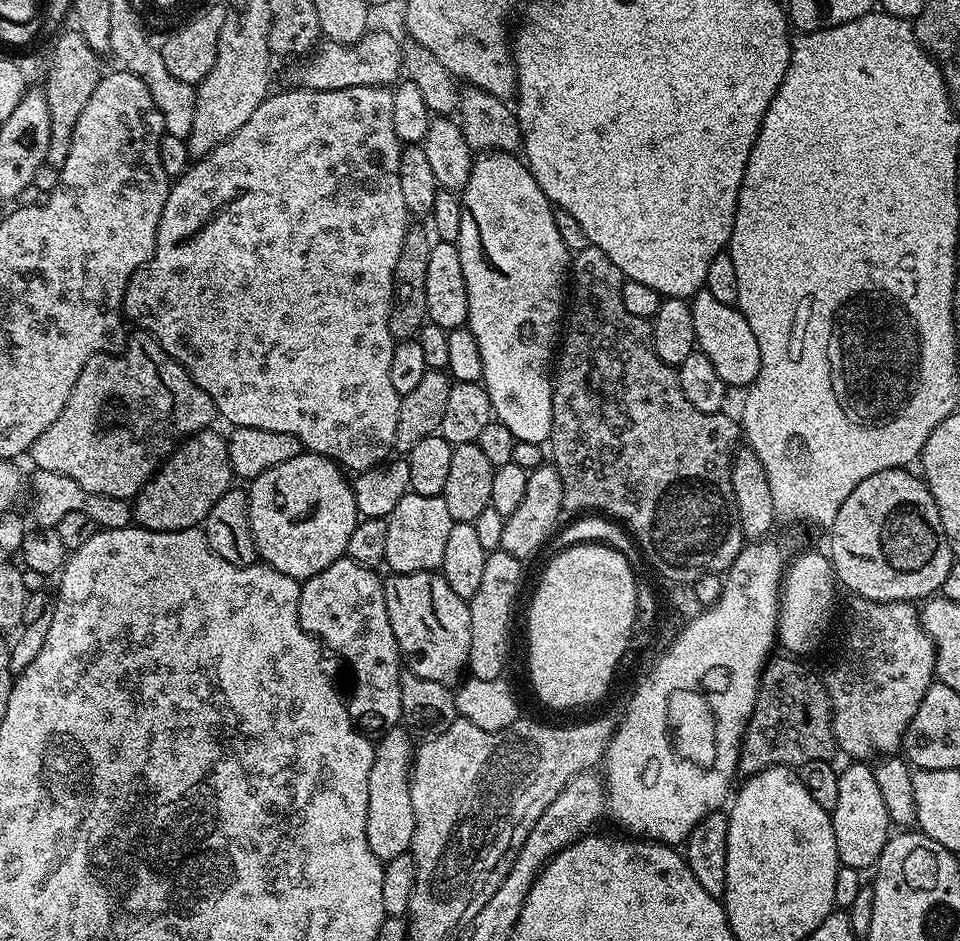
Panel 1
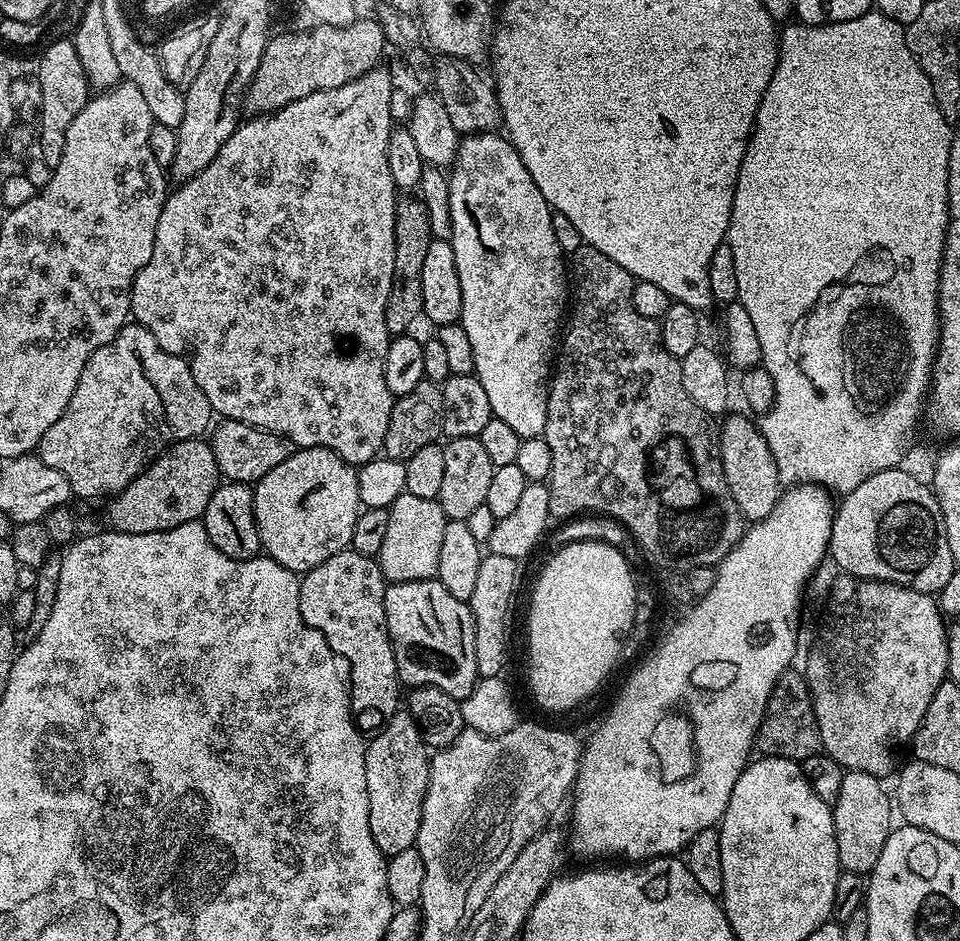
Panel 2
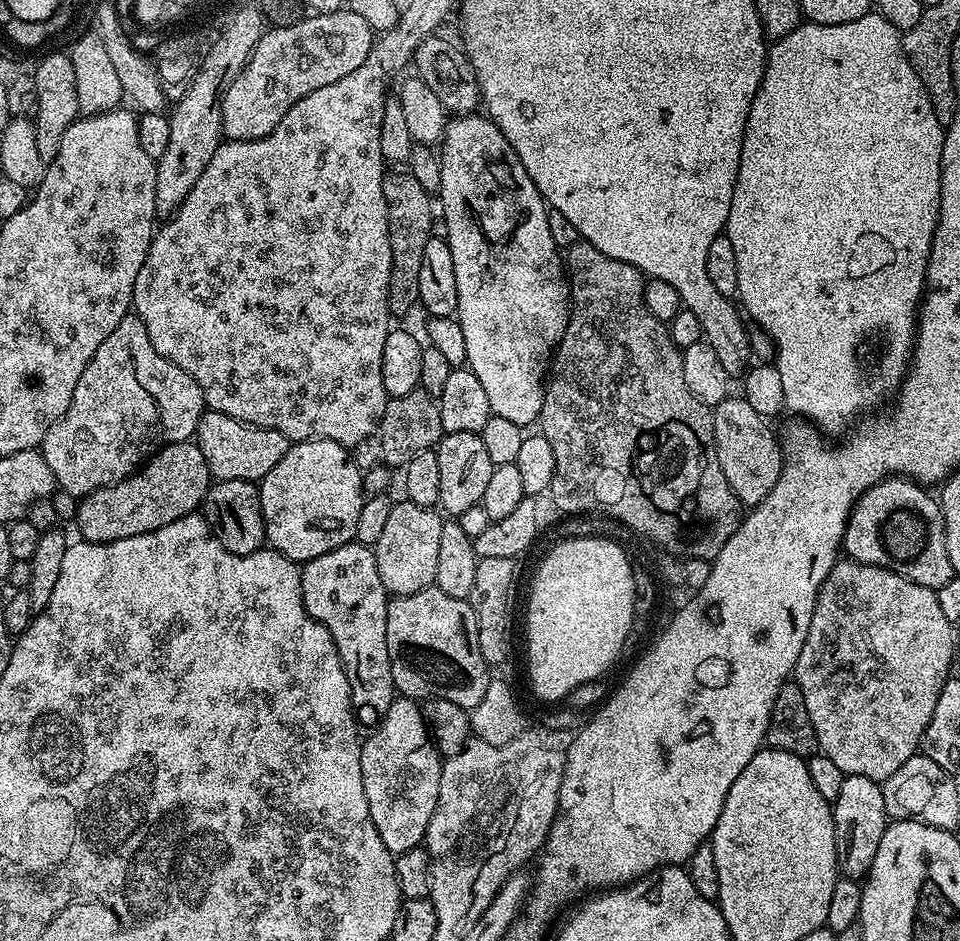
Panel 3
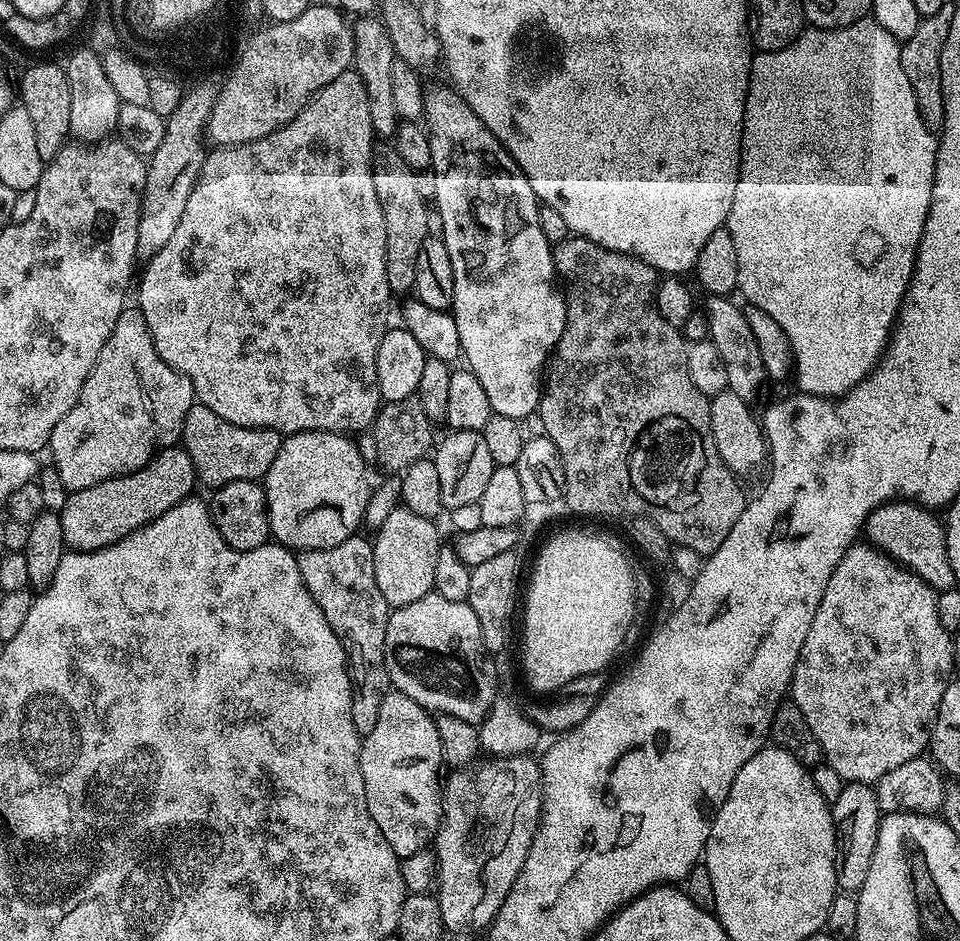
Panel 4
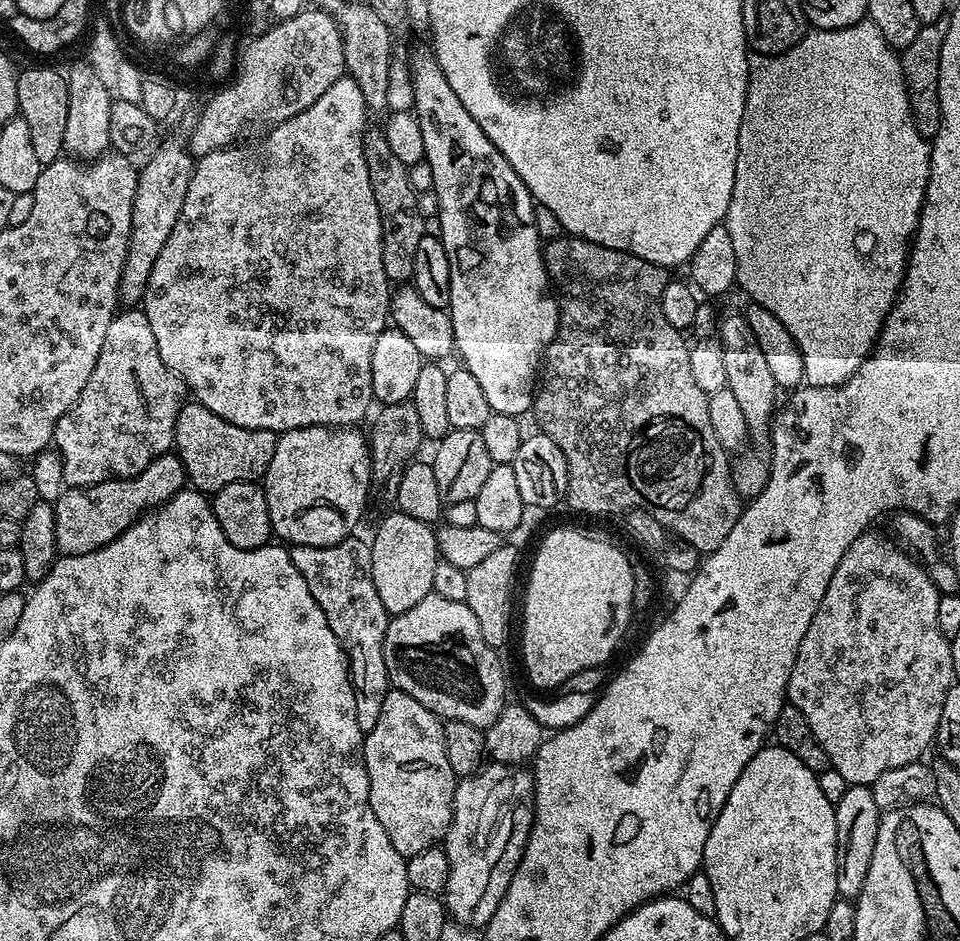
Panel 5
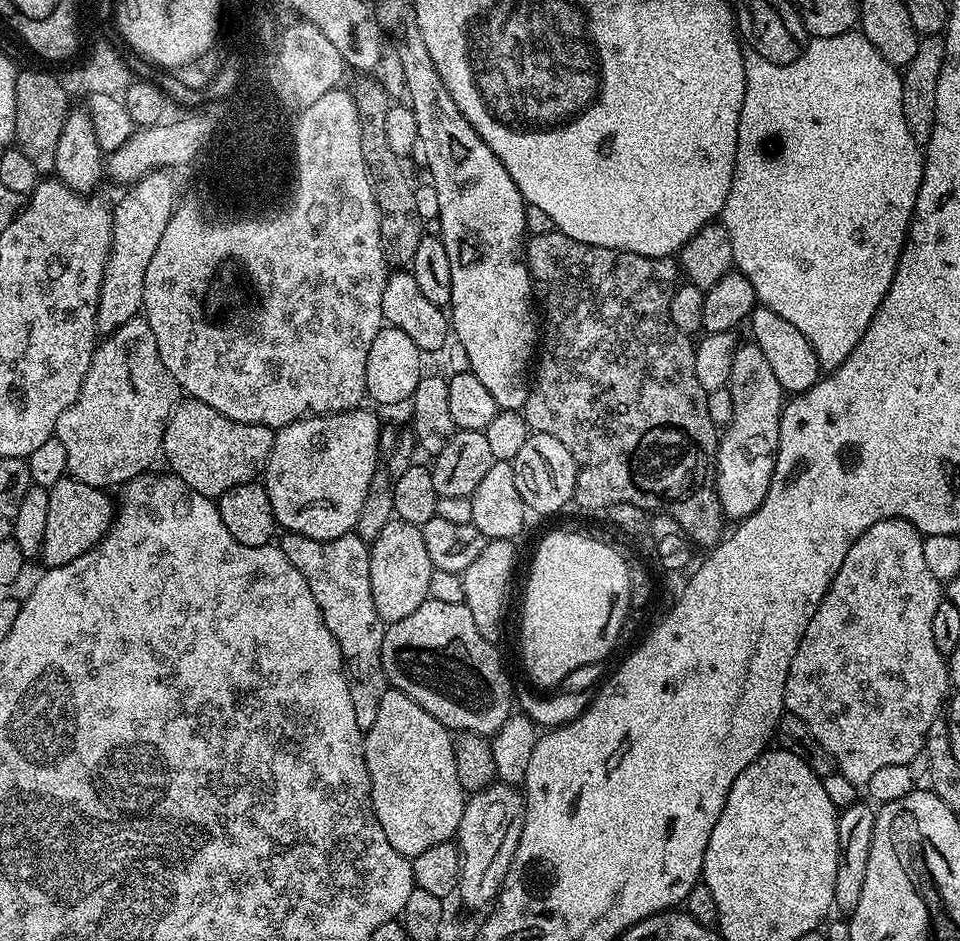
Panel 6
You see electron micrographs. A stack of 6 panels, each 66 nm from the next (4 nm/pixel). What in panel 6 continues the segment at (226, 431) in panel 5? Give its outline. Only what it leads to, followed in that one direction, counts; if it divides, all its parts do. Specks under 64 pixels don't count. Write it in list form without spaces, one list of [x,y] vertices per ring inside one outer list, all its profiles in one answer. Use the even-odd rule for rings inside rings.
[[[184,398],[172,410],[172,417],[164,431],[163,459],[168,459],[171,475],[176,476],[190,490],[198,490],[198,494],[219,498],[234,486],[253,483],[263,473],[268,465],[270,450],[274,446],[273,429],[246,422],[234,422],[226,418],[226,414],[218,414],[214,406],[206,406],[206,402],[198,402],[191,398]]]

